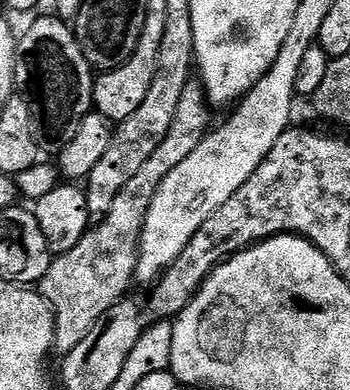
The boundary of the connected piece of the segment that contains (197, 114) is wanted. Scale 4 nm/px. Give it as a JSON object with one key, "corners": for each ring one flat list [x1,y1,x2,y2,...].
{"corners":[[197,83,185,86,175,119,171,119,171,131,167,131,163,143,155,147,155,152,143,167,139,167,127,187,115,195,115,203,111,203,108,215,88,228,73,250,50,260,47,275,39,282,39,292,48,299,53,318,57,320,53,343,58,354,75,351,75,347,87,339,91,327,95,327,95,323,99,323,99,319,103,319,103,315,128,294,125,292,129,284,134,284,137,272,137,248,141,242,141,228,147,219,147,207,151,207,159,183,163,183,163,179,167,179,167,175,171,175,171,171,175,171,175,167,179,167,179,163,183,163,183,159,187,159,210,132,209,112,211,106,204,88]]}

